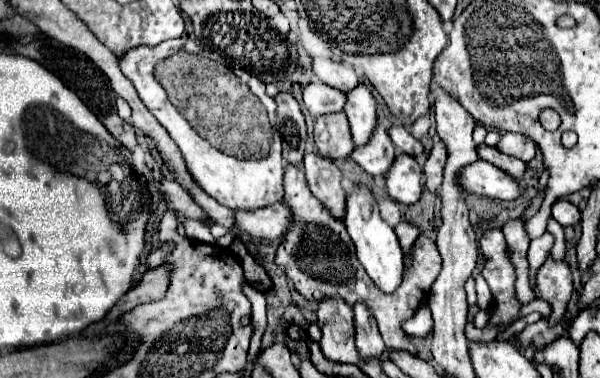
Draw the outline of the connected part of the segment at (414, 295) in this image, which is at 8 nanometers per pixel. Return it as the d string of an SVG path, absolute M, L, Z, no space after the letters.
M286 165L284 169L284 203L292 213L292 221L288 233L282 237L276 249L274 263L294 283L294 289L306 301L316 303L320 303L324 297L342 297L348 307L354 307L356 303L366 303L386 343L386 351L380 357L381 362L390 360L389 354L393 351L416 353L412 341L408 341L408 337L400 333L400 321L412 317L412 313L416 313L418 307L424 305L430 297L430 287L442 267L436 243L428 237L418 237L410 249L412 263L404 269L400 287L394 293L384 293L374 285L368 273L364 273L364 267L356 257L352 239L348 237L344 223L336 219L328 209L324 209L324 205L316 201L316 197L312 197L302 165Z

